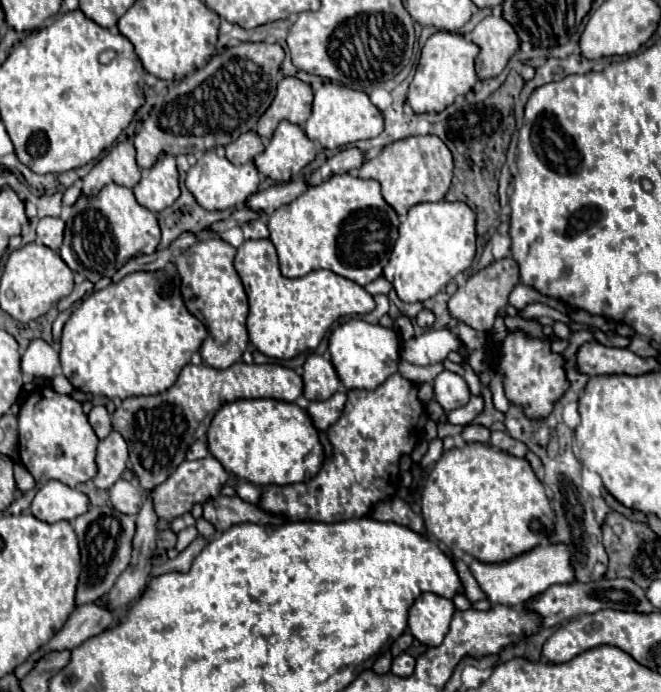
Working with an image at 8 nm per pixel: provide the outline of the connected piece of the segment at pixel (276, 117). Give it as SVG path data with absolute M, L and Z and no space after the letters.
M284 77L278 83L278 93L268 107L268 111L258 121L256 133L262 141L270 141L270 135L278 127L280 121L290 121L302 125L312 111L312 87L298 77Z

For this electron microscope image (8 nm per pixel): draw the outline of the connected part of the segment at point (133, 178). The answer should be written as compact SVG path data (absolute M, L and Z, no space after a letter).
M122 141L118 143L106 157L102 157L92 171L82 179L84 187L82 193L84 195L98 195L98 191L102 187L106 187L106 183L118 183L124 187L134 187L134 183L138 183L138 179L142 179L142 171L136 163L136 151L132 141Z

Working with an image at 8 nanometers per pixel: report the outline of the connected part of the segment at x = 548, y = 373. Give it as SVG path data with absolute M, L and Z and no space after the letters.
M522 333L506 335L506 339L500 343L500 359L496 361L496 369L506 375L504 389L510 403L522 405L528 417L546 417L552 411L552 403L562 397L562 393L568 387L564 369L562 369L562 357L550 353L550 343L540 339L528 339Z

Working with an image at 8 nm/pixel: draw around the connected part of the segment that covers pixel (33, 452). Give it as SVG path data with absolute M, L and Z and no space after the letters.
M52 387L32 391L22 403L18 413L18 437L20 459L32 477L42 485L56 479L68 487L76 487L96 475L94 457L98 437L82 413L82 405L68 395L56 393Z

